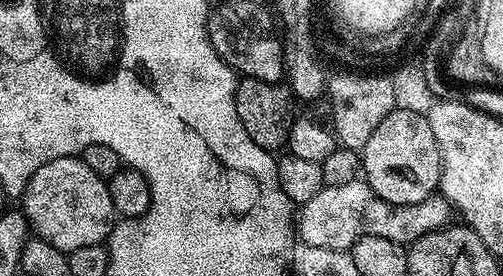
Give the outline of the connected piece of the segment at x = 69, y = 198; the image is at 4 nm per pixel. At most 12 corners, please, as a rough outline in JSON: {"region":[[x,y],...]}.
{"region":[[78,156],[37,167],[21,212],[65,254],[104,244],[107,181]]}

